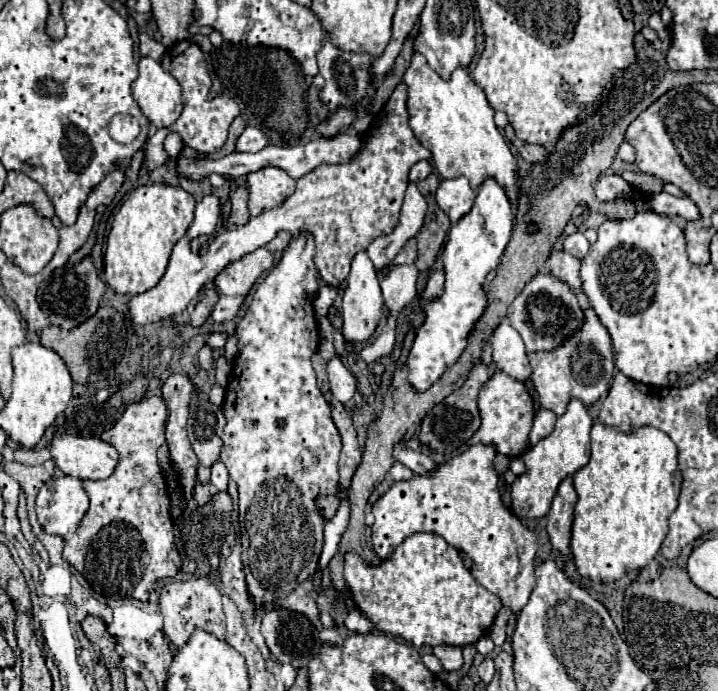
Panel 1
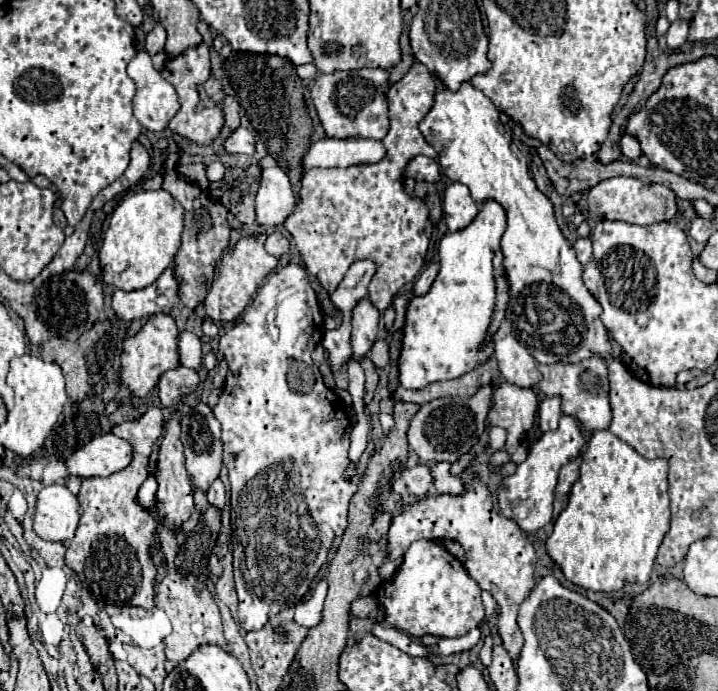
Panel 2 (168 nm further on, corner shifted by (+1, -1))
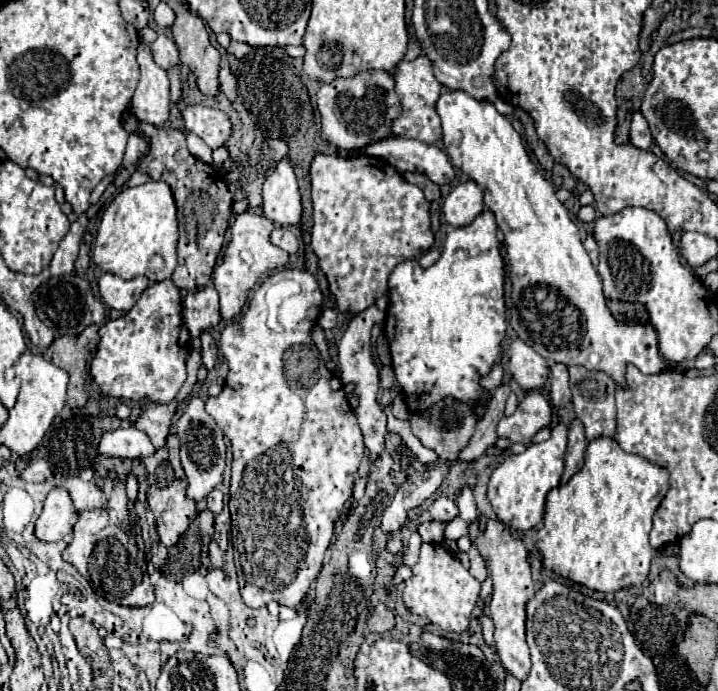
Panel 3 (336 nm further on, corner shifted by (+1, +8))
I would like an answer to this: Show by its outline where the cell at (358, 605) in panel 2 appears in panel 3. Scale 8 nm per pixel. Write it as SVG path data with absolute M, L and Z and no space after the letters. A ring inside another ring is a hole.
M383 604L375 608L375 612L373 612L373 616L371 616L369 622L371 622L371 630L373 632L389 632L395 626L395 620L393 620L391 610L385 608Z

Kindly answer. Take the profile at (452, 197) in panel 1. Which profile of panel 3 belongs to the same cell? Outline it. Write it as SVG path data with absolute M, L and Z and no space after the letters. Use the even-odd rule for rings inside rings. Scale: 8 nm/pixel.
M461 182L443 202L445 220L459 228L471 224L483 212L483 190L473 182Z

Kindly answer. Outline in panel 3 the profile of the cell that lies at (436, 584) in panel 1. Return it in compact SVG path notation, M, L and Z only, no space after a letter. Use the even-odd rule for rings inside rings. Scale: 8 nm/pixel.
M425 542L421 546L421 558L413 566L413 572L415 572L413 578L405 580L405 590L403 590L405 606L419 616L427 616L433 624L439 624L447 632L467 630L481 584L469 574L469 570L461 566L455 554L443 548L441 544Z

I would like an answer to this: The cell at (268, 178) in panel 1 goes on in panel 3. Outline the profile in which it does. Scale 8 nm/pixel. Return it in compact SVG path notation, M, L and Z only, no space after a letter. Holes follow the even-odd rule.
M283 160L263 186L263 214L279 226L295 226L301 220L301 212L295 172L291 164Z

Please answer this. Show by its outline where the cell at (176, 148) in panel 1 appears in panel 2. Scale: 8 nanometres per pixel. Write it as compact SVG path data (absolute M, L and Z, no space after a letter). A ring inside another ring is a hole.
M145 51L133 57L127 73L137 85L137 93L133 99L135 117L139 119L143 129L163 131L179 111L179 99L175 95L175 89L153 67L151 57Z

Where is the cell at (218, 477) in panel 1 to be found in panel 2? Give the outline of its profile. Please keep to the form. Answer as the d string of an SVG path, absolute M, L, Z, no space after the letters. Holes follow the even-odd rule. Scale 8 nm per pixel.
M215 479L215 483L211 483L211 487L207 491L207 497L209 497L209 503L219 507L219 509L225 505L225 491L223 491L221 479Z

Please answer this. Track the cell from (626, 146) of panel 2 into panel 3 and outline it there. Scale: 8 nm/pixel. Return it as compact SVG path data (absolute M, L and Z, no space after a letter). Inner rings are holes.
M639 110L633 114L633 120L631 120L631 144L641 148L641 150L647 150L653 144L649 124L647 124L647 120L643 118L643 114Z

